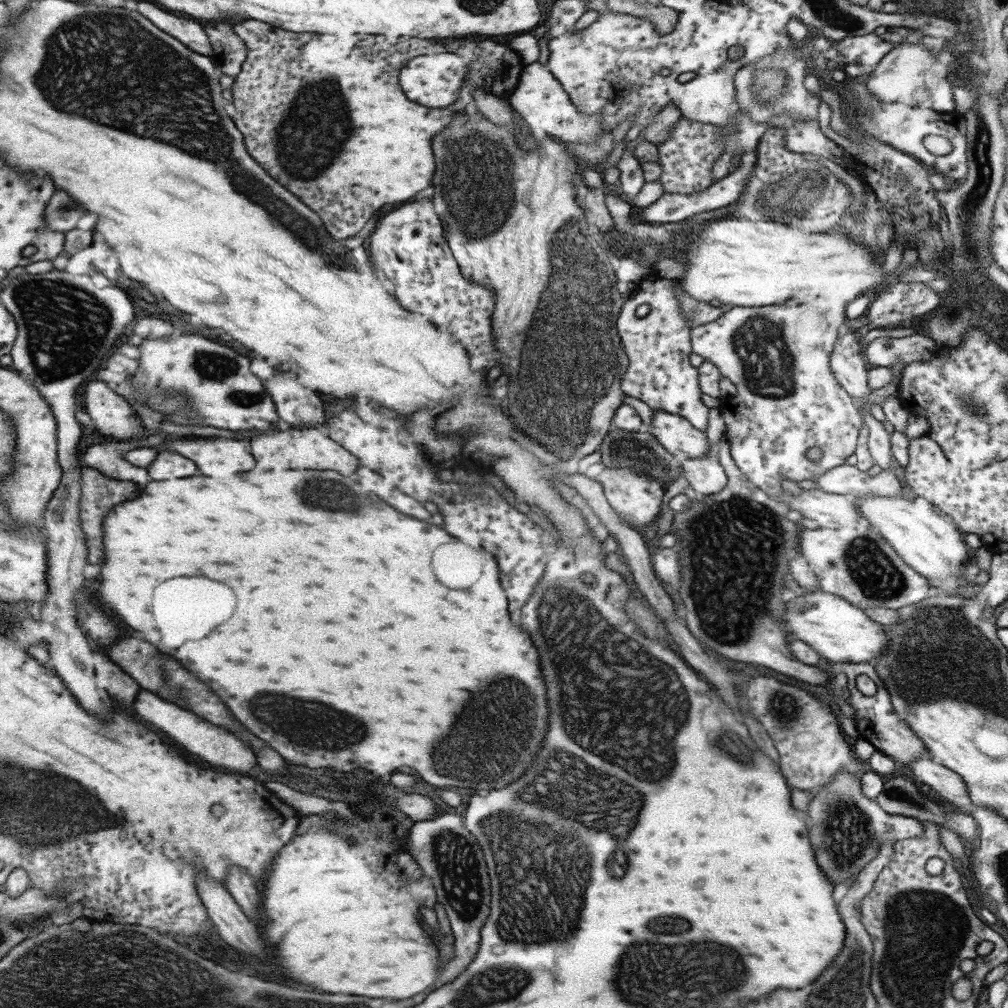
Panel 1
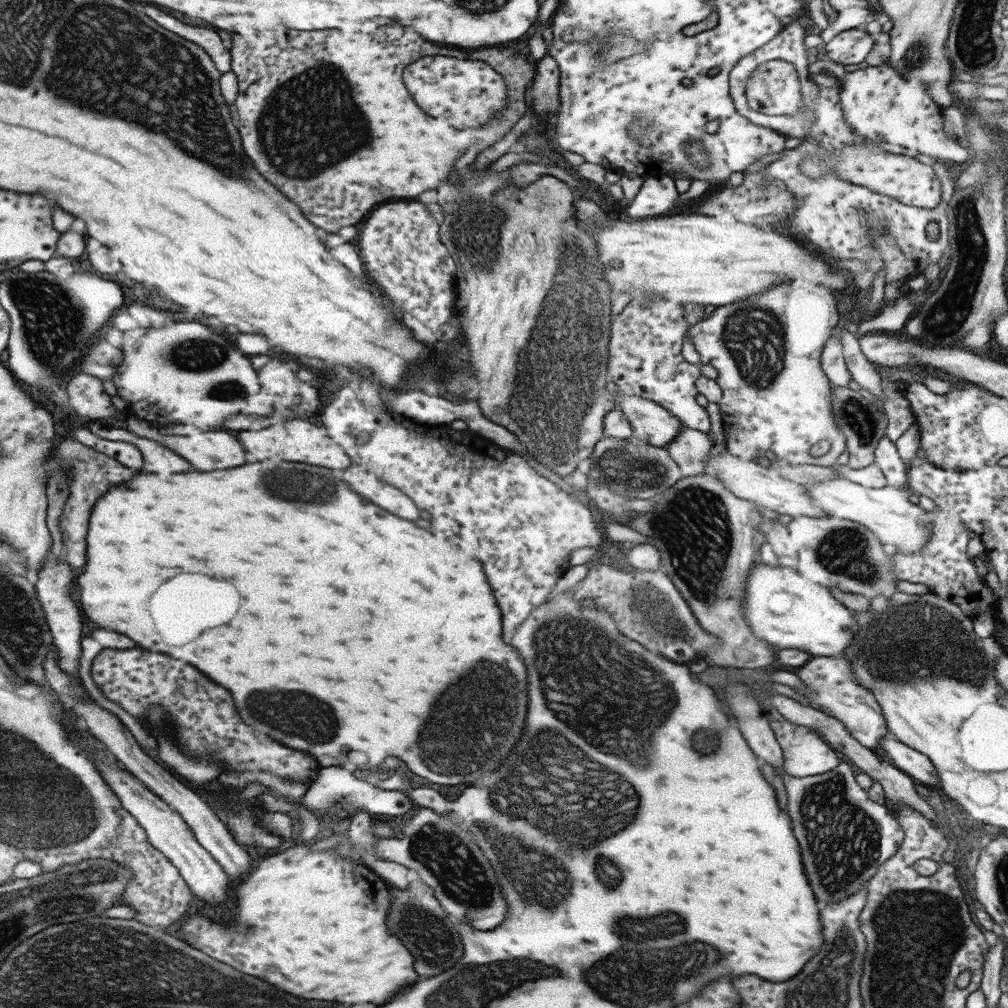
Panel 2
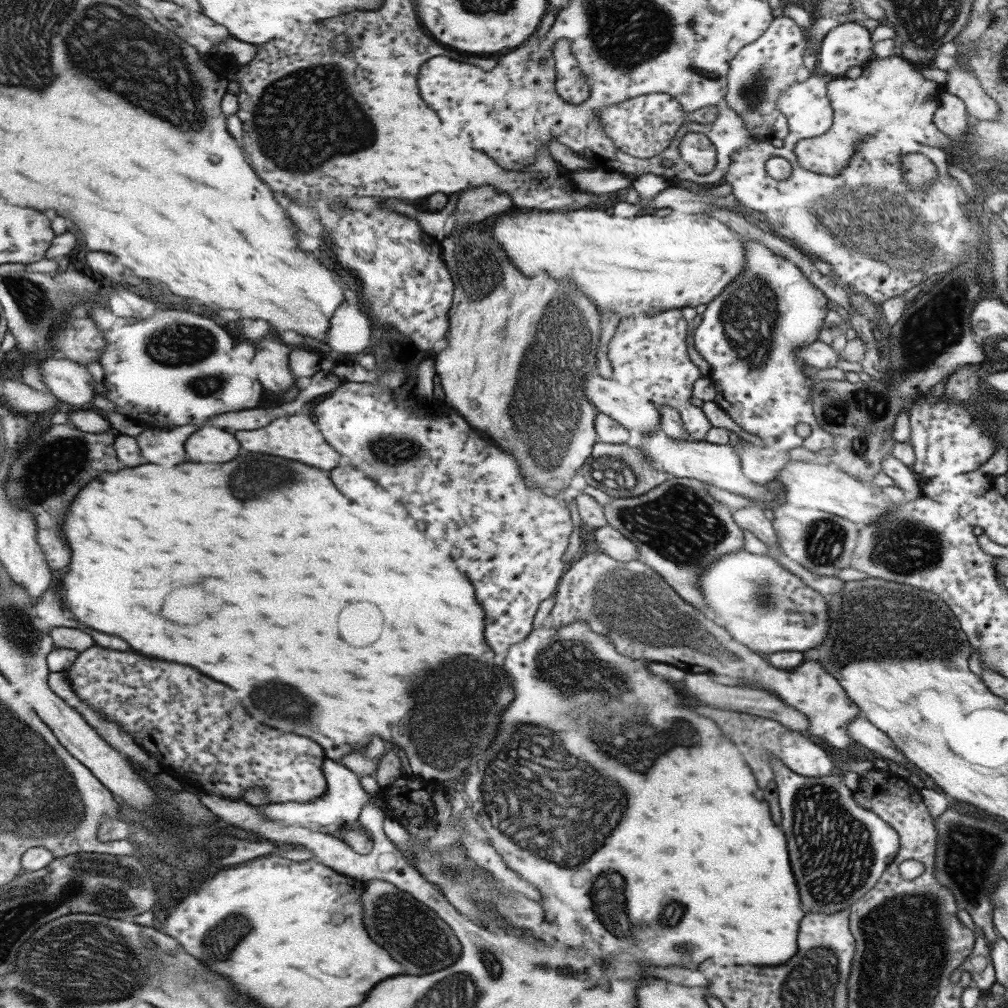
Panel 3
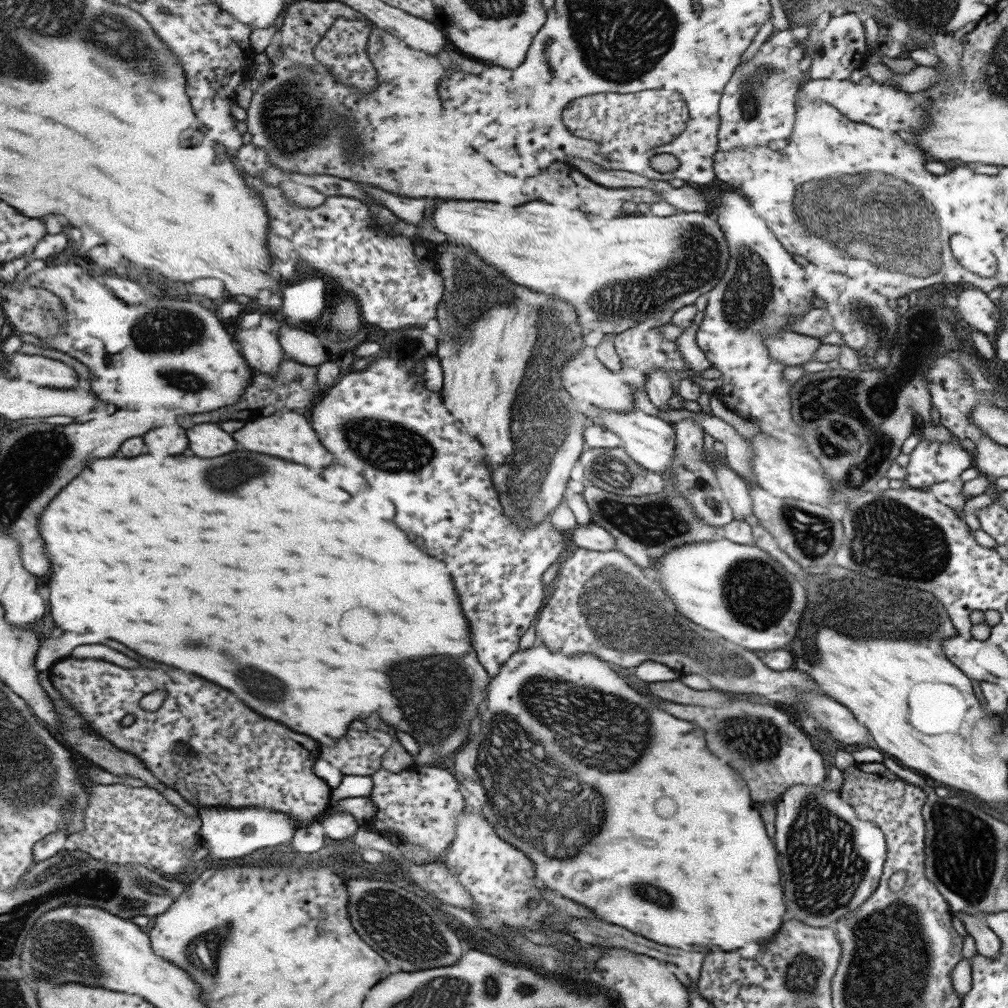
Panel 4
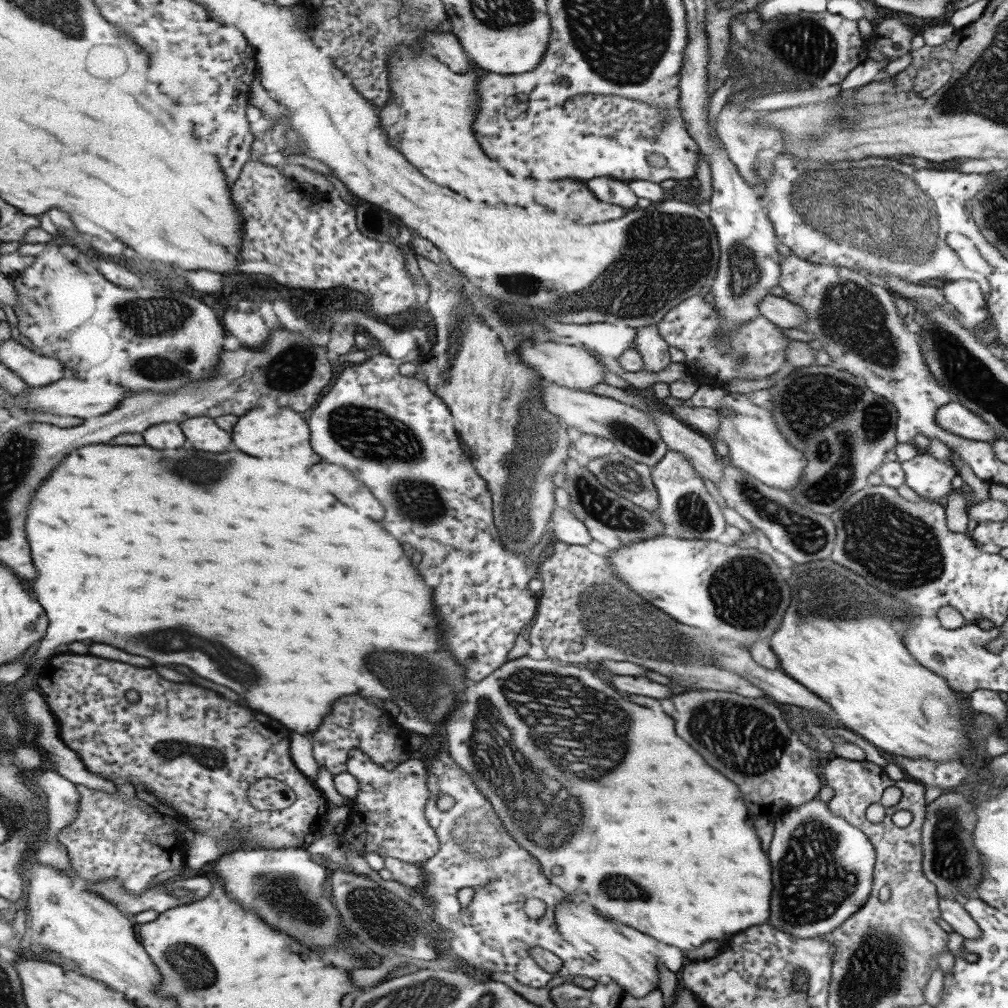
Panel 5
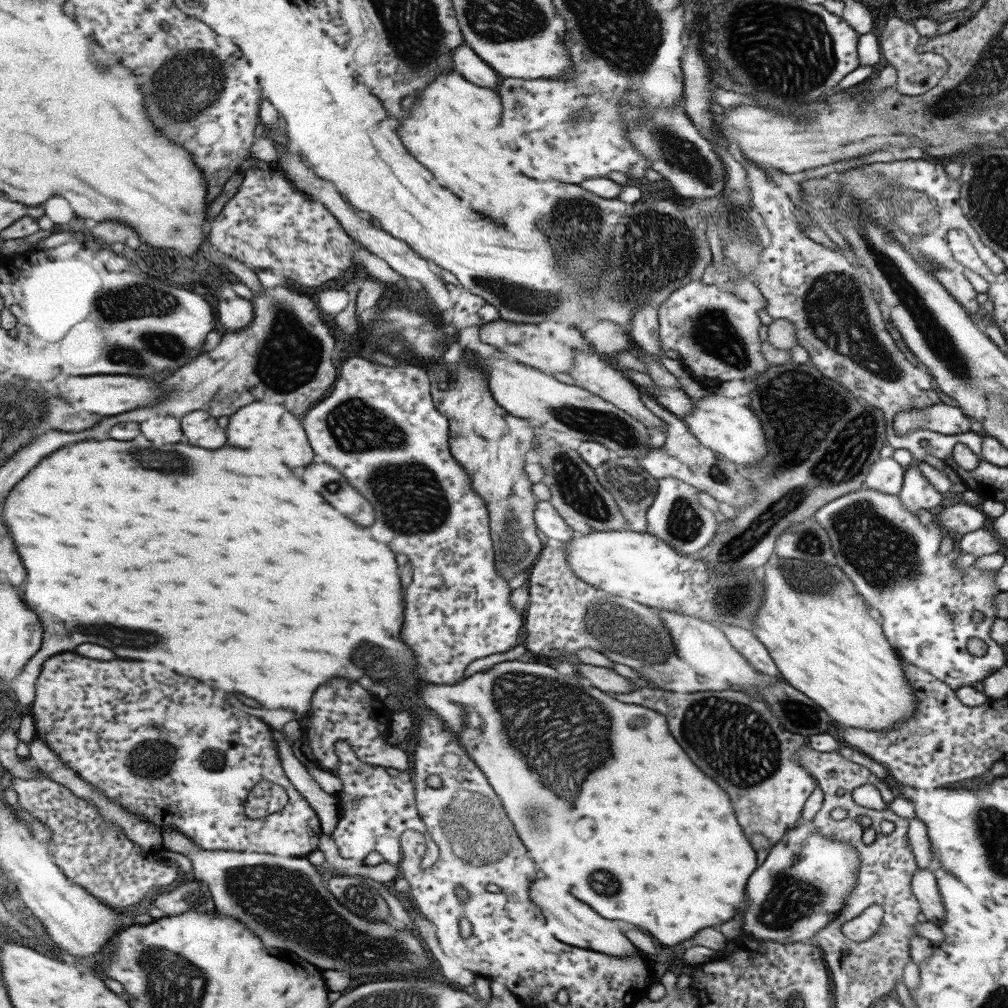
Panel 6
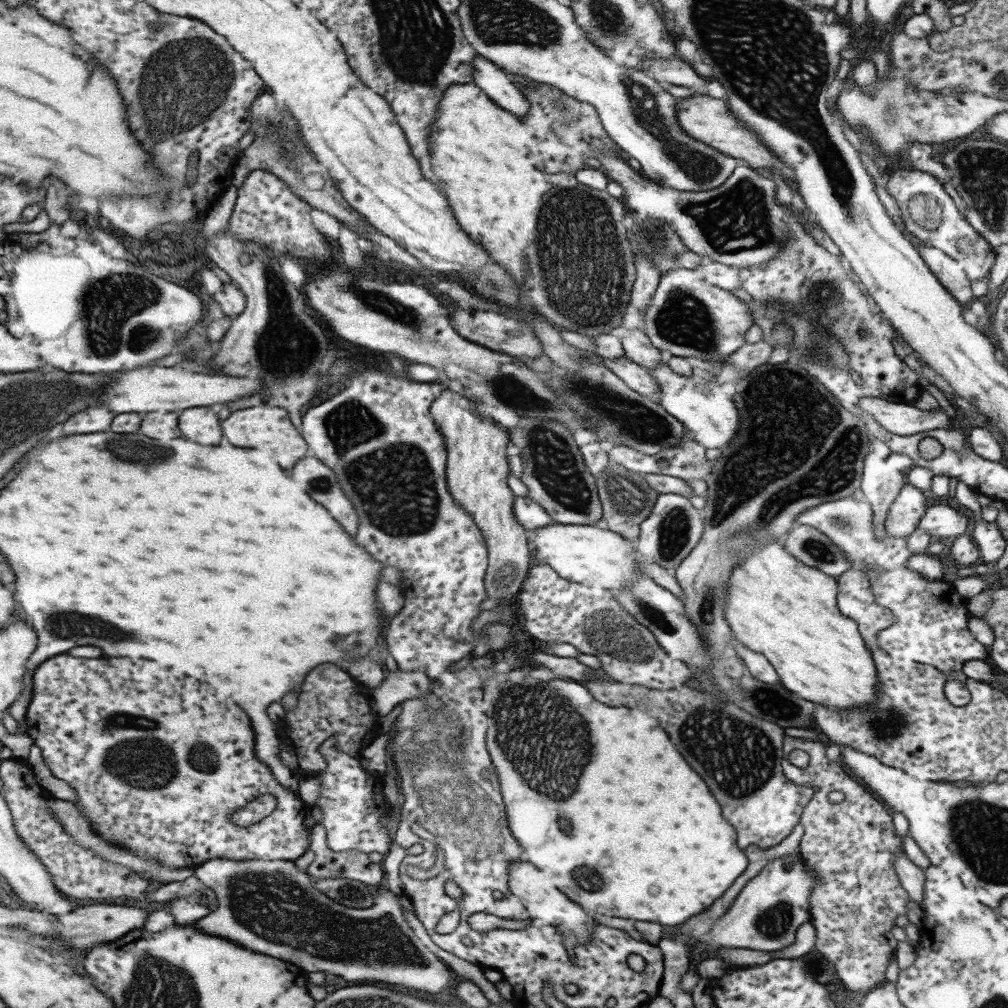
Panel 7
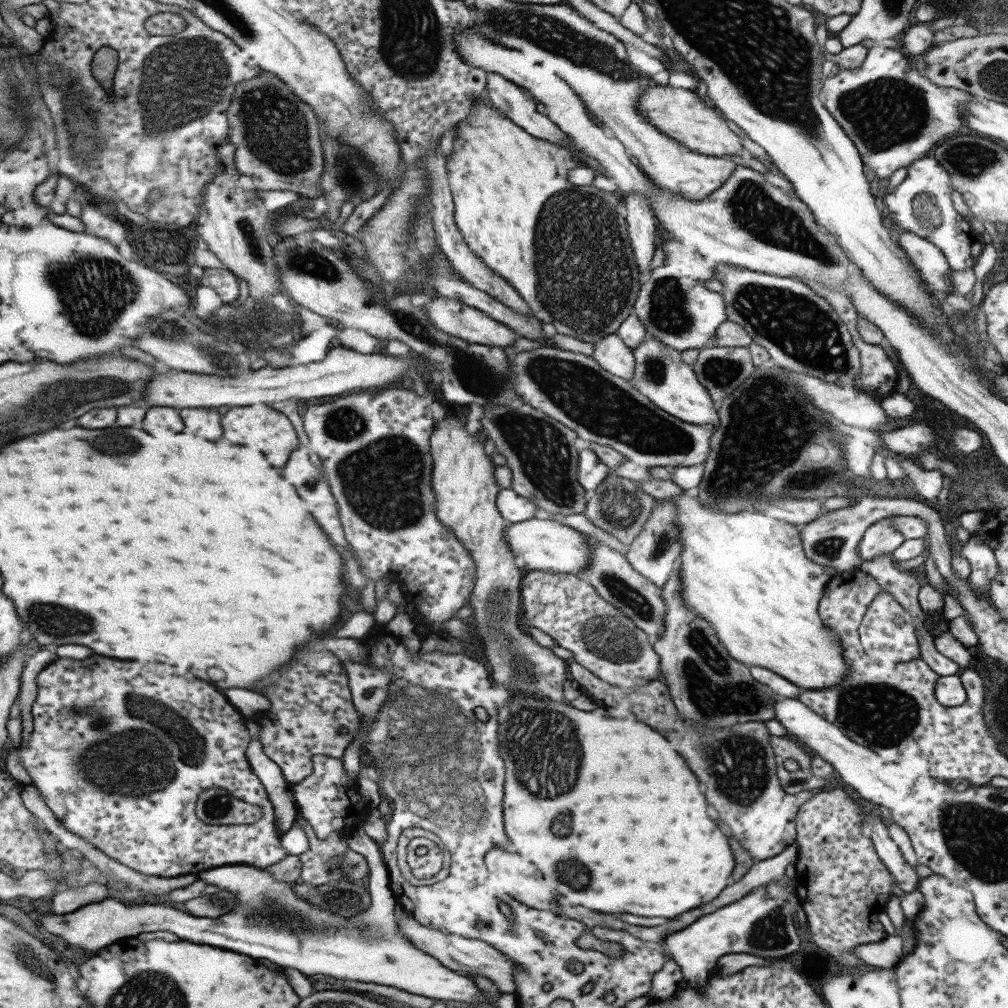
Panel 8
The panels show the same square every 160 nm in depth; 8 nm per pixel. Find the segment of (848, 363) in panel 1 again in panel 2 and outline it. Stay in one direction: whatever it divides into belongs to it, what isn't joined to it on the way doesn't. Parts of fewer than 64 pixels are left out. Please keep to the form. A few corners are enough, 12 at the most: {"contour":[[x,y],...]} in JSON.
{"contour":[[830,336],[819,360],[831,386],[845,387],[851,378],[840,340]]}

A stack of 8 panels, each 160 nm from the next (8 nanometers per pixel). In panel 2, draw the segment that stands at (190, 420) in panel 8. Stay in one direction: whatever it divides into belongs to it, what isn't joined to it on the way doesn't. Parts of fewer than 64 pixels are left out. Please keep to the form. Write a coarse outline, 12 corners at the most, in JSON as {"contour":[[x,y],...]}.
{"contour":[[225,432],[167,436],[195,470],[245,464]]}

